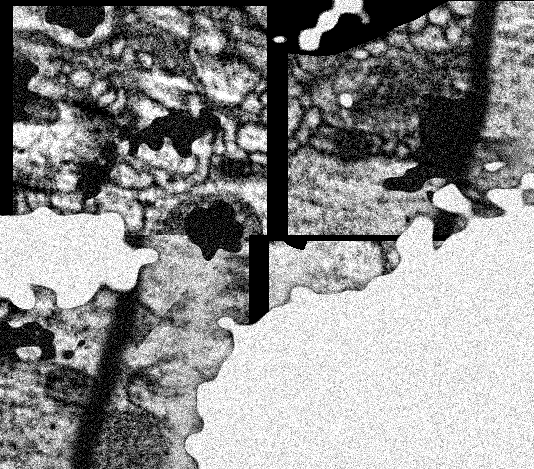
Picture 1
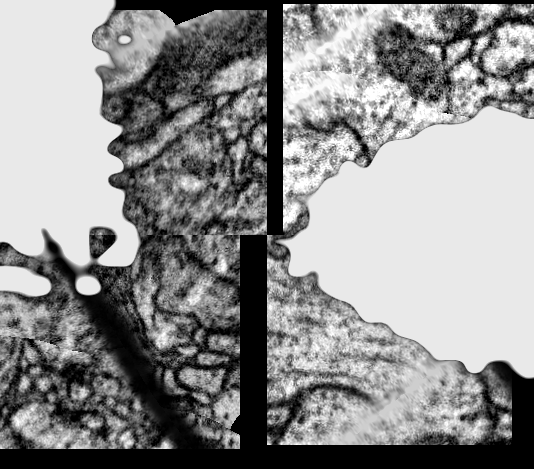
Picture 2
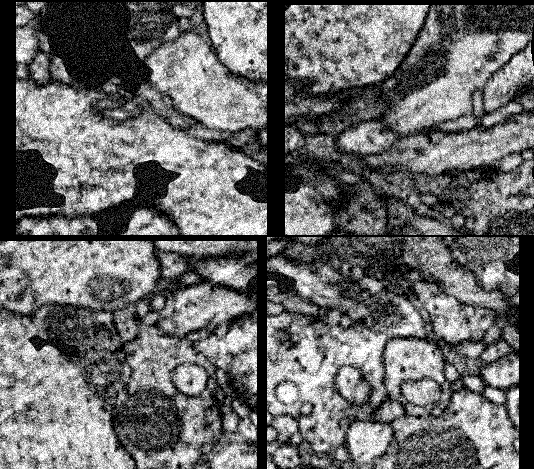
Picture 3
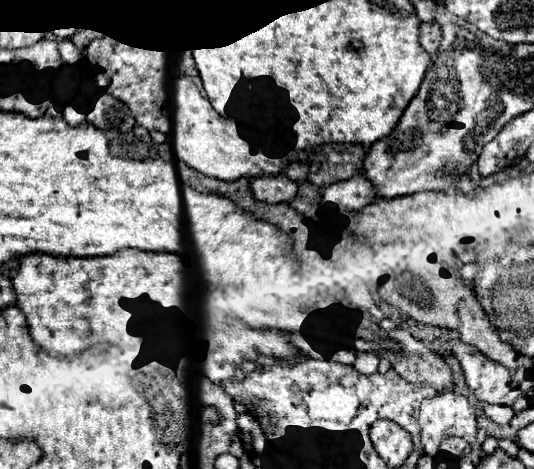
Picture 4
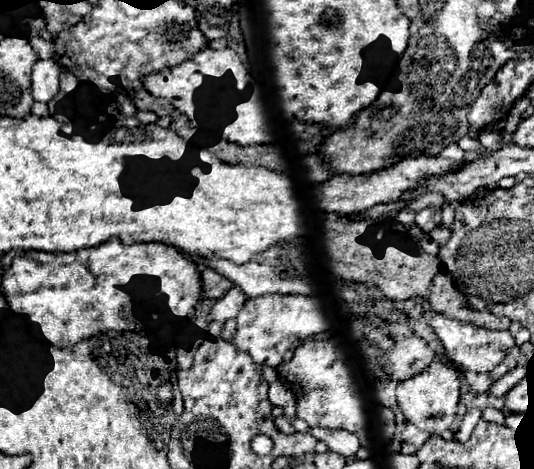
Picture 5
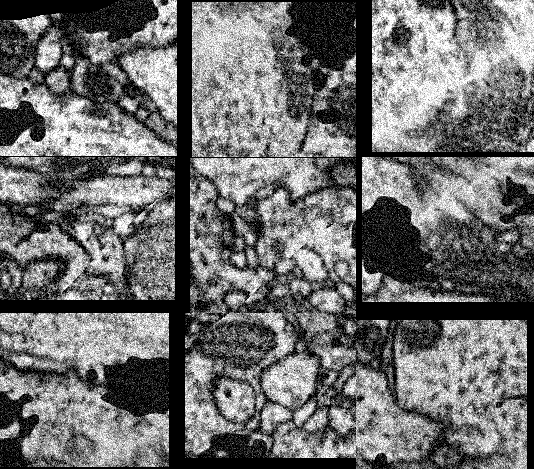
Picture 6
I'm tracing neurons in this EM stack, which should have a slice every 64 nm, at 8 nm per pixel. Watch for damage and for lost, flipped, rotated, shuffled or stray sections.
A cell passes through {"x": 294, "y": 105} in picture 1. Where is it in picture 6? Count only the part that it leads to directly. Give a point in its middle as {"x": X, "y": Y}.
{"x": 50, "y": 49}

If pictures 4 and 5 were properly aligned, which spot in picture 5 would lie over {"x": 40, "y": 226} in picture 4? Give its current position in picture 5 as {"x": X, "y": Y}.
{"x": 35, "y": 224}

